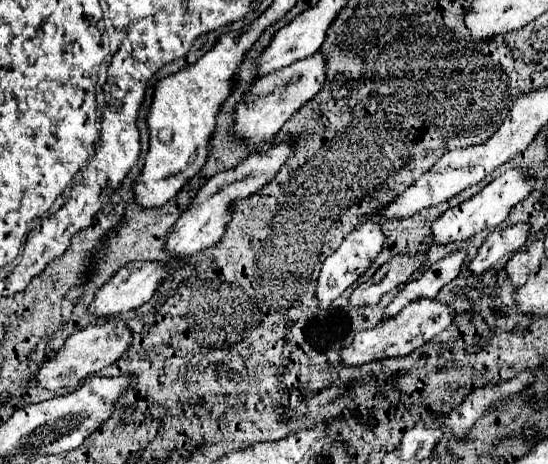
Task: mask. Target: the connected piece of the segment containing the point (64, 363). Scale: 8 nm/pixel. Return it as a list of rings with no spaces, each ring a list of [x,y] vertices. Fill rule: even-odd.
[[[103,322],[103,324],[95,324],[95,326],[87,326],[83,330],[73,332],[65,344],[61,346],[61,350],[57,350],[53,356],[47,356],[37,372],[33,374],[31,380],[35,380],[37,386],[45,388],[45,390],[75,390],[87,376],[107,368],[109,364],[113,364],[131,344],[131,332],[123,322]]]

